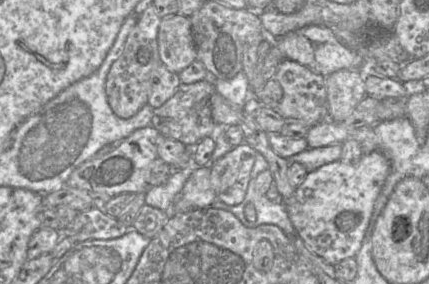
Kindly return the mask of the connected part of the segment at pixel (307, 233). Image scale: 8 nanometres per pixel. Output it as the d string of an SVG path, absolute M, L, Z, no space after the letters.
M372 151L363 154L357 164L338 160L308 172L293 195L282 201L295 234L311 252L330 265L346 258L355 258L369 226L375 201L390 169L387 157L380 151Z

